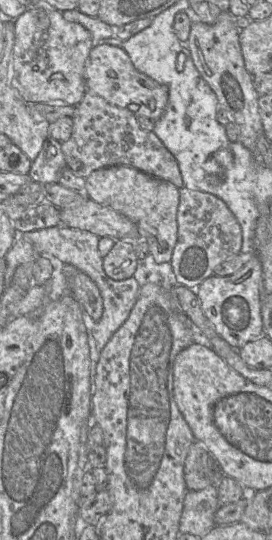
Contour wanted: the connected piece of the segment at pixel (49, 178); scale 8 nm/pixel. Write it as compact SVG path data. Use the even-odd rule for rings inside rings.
M48 136L37 157L31 161L28 175L30 179L41 185L56 183L66 161L61 150L61 143Z

